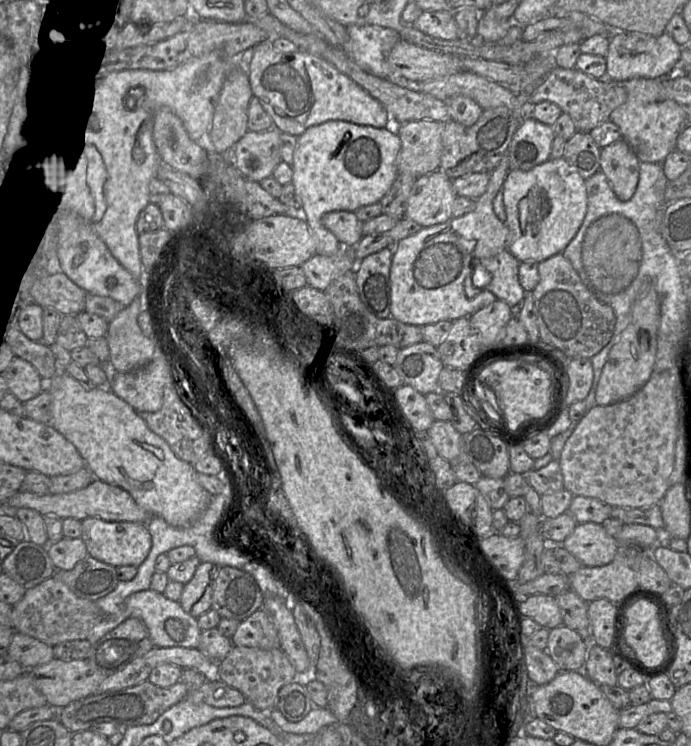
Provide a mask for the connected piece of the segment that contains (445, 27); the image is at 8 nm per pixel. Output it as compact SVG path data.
M423 11L412 24L417 30L442 40L458 39L454 11Z

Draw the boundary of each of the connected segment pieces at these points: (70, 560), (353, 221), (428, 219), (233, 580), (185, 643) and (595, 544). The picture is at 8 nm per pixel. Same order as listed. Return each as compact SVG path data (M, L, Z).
M63 537L58 542L49 542L46 548L56 570L71 570L89 555L81 537L74 539Z
M331 211L323 214L322 225L329 230L345 248L353 247L362 237L362 222L354 212Z
M436 170L416 179L407 202L405 217L422 227L449 221L457 195L452 180Z
M231 566L220 567L212 591L212 609L216 610L221 618L242 621L262 608L264 596L254 578Z
M151 588L135 592L126 598L125 610L128 618L138 618L144 622L155 647L198 648L202 630L197 618L186 613L179 601L168 599L164 593Z
M587 522L578 523L562 545L582 566L599 567L613 561L619 542L602 524Z

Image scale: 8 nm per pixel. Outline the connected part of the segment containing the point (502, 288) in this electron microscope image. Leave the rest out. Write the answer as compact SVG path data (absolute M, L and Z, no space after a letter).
M508 249L480 260L464 280L466 296L473 298L482 291L490 291L510 307L518 308L525 297L519 282L519 264Z

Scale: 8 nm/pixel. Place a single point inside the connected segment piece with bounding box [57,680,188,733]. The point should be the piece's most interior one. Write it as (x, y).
(142, 704)

